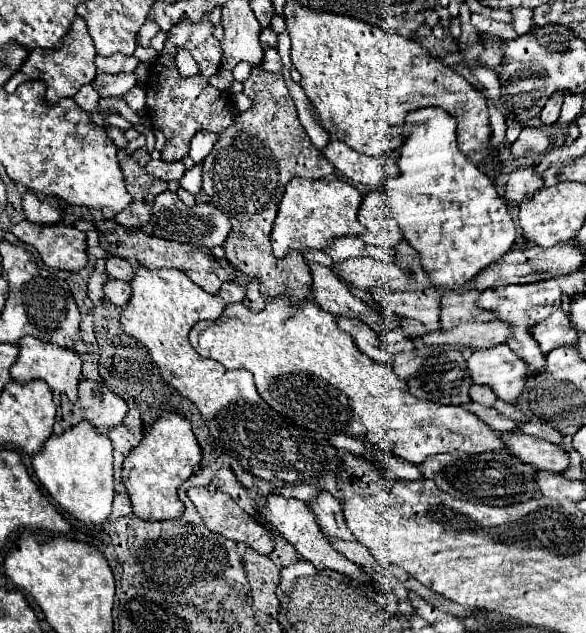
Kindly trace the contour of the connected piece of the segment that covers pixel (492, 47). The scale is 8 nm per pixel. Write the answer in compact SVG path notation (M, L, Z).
M487 40L485 42L485 52L479 58L485 66L497 68L503 62L503 50L501 50L501 40Z

